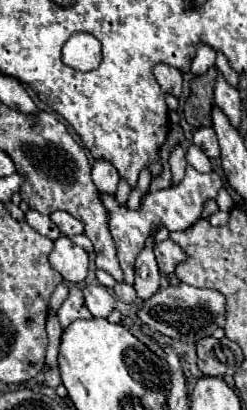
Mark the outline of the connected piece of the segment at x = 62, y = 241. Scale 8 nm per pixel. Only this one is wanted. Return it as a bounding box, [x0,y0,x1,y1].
[49,236,89,282]

